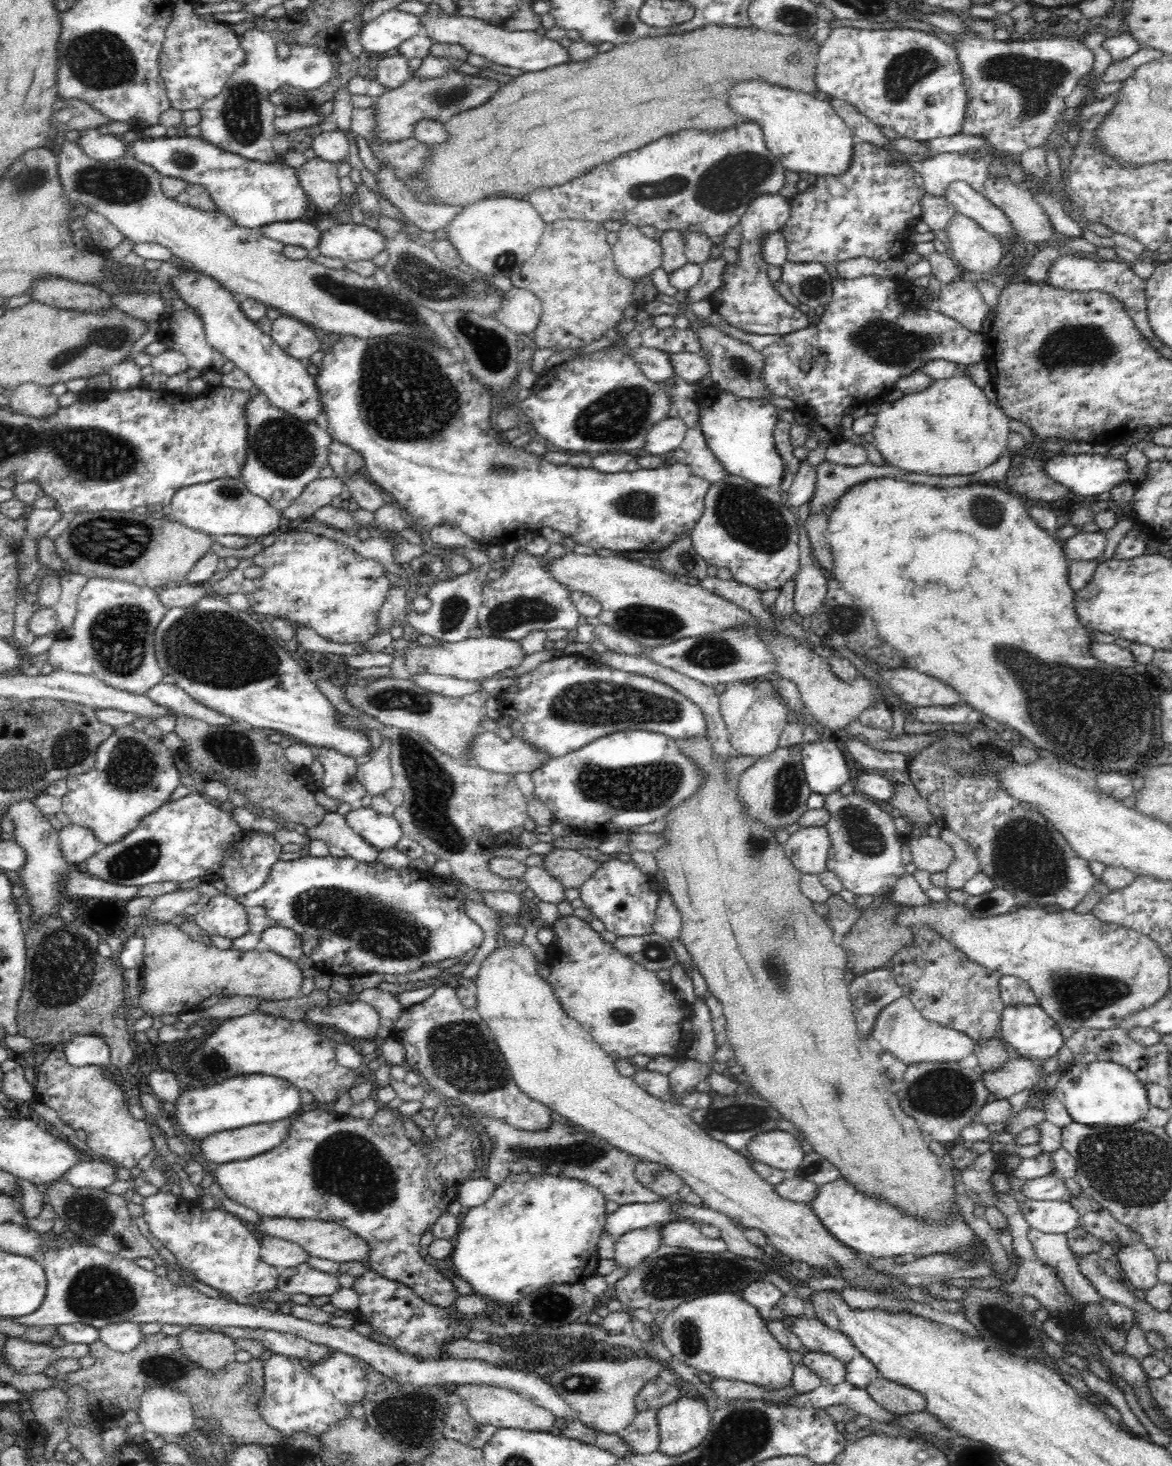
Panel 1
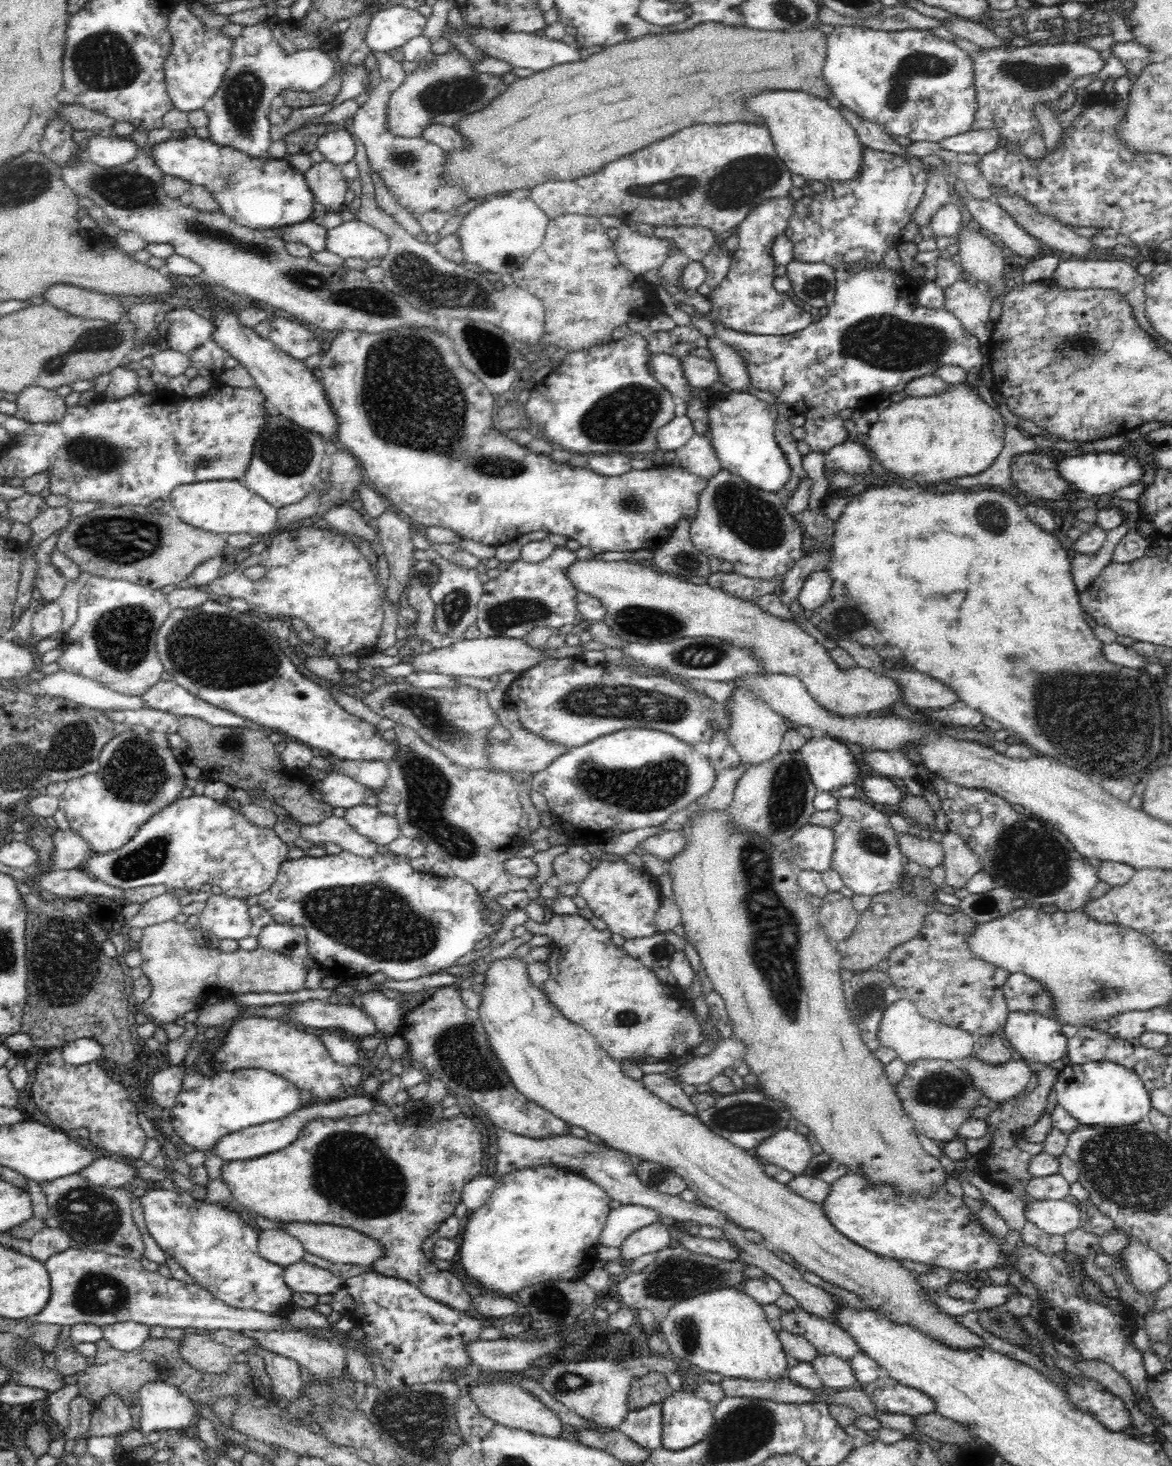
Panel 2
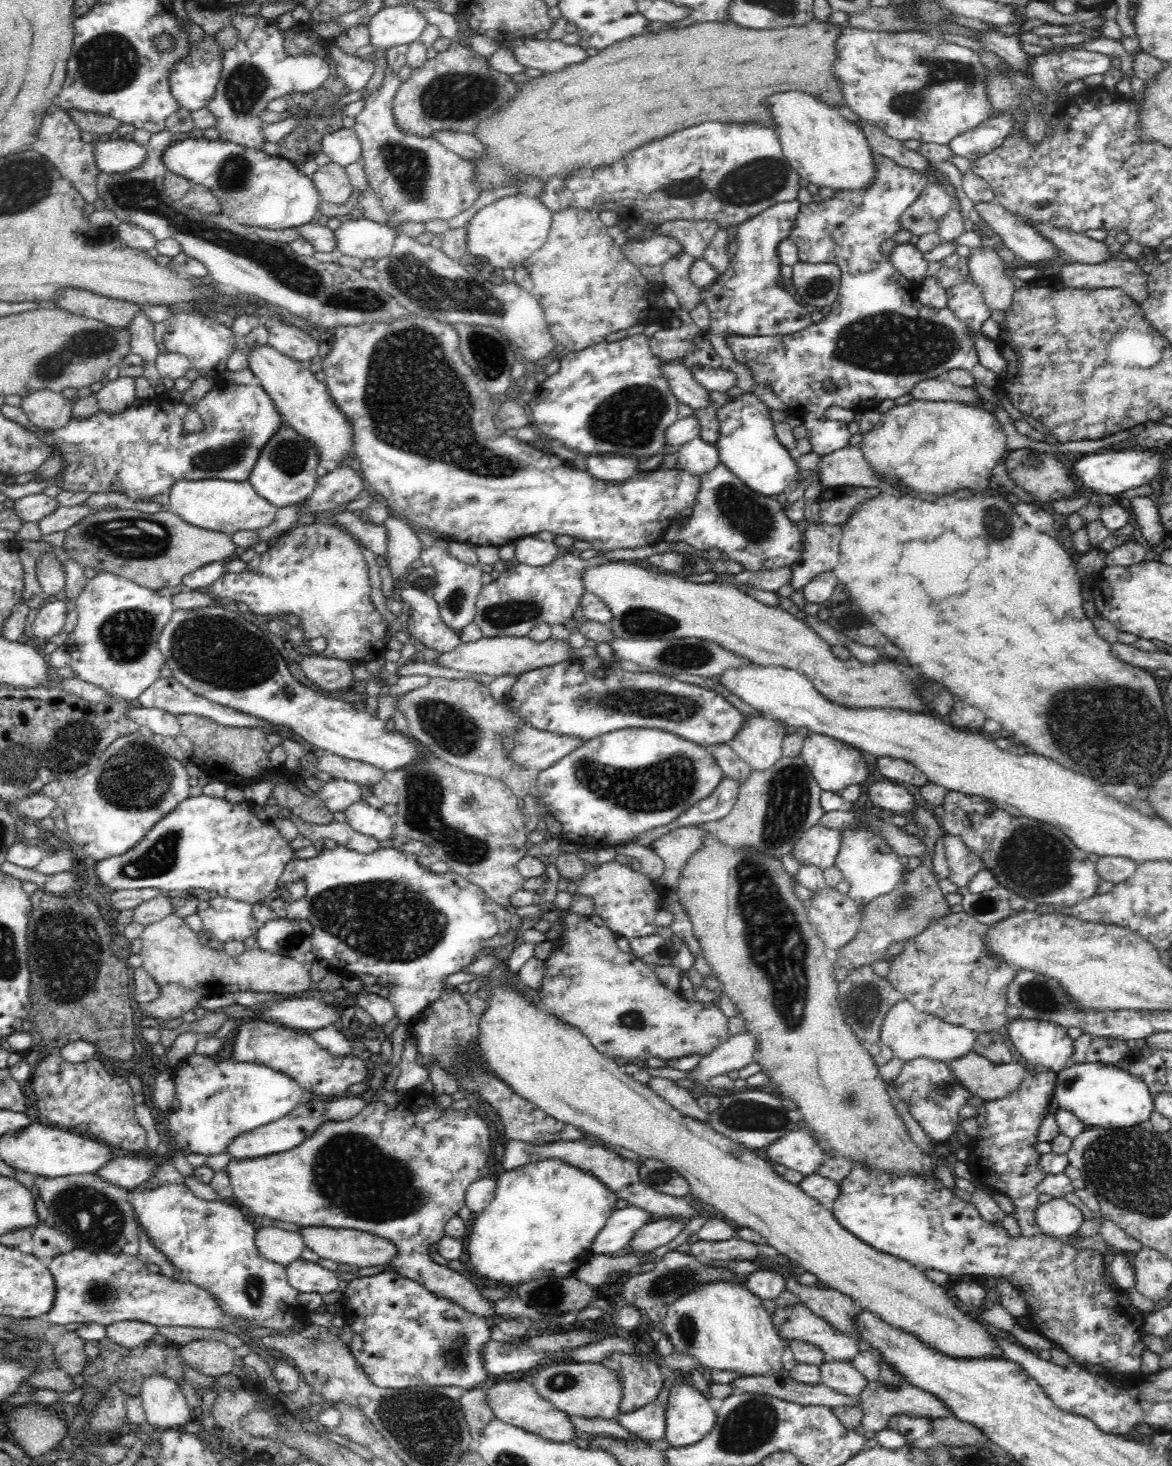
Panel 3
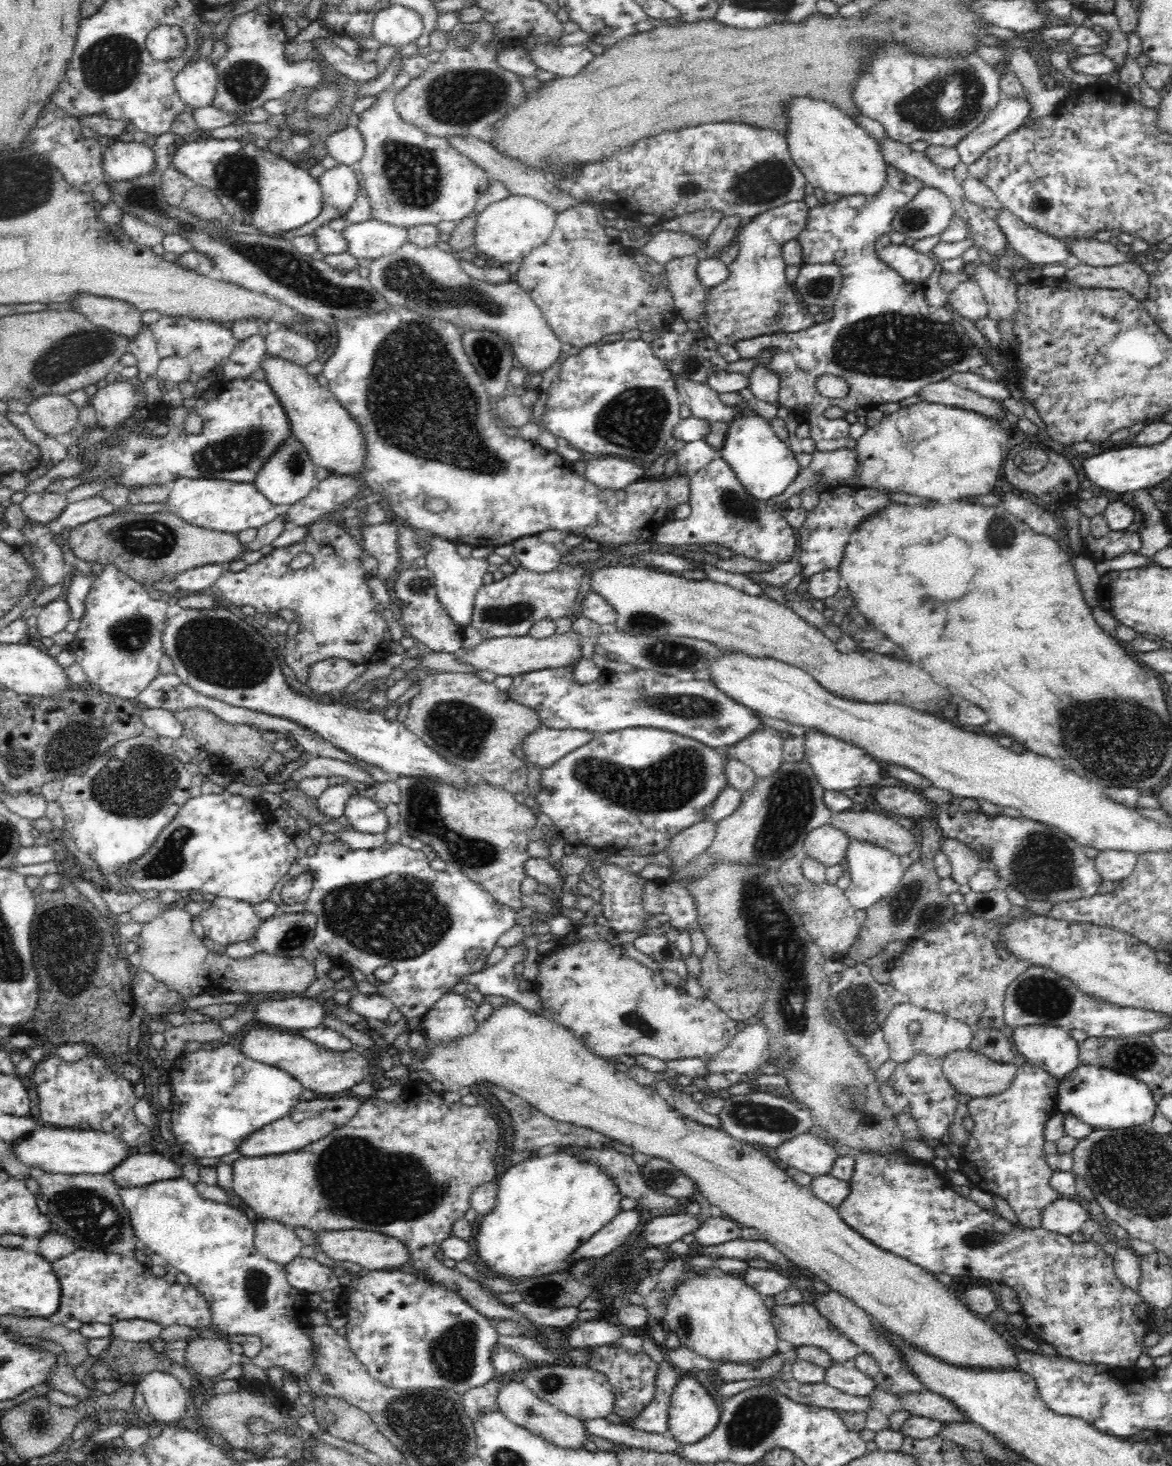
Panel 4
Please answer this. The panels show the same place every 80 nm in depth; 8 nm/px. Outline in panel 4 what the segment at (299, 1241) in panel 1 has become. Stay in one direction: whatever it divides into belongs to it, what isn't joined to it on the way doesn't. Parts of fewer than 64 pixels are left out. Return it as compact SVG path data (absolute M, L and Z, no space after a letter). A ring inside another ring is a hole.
M344 1229L330 1232L314 1232L317 1238L318 1251L324 1252L326 1256L334 1259L337 1263L342 1260L359 1264L363 1270L378 1271L400 1268L410 1262L410 1251L404 1242L397 1238L380 1232L369 1230Z

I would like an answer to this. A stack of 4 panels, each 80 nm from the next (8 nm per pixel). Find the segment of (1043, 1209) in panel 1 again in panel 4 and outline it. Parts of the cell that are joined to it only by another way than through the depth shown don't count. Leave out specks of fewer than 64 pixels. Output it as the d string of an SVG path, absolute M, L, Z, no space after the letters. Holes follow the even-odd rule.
M1057 1200L1050 1203L1041 1214L1041 1226L1046 1230L1069 1236L1088 1220L1087 1206L1083 1202Z

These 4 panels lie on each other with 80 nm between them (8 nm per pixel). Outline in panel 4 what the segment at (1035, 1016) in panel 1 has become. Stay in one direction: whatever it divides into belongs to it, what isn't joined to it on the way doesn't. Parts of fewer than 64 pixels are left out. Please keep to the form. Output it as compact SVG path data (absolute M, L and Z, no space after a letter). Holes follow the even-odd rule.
M1028 1025L1010 1031L1014 1047L1025 1062L1046 1070L1058 1082L1068 1078L1068 1073L1074 1072L1076 1066L1080 1064L1079 1042L1066 1029L1052 1025Z

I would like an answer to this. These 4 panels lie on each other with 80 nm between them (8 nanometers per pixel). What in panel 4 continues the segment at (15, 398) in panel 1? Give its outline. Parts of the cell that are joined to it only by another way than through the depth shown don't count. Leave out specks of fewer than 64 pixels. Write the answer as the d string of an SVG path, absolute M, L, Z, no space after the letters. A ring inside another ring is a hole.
M45 394L27 406L27 415L43 433L51 437L72 432L76 428L79 408L61 394Z

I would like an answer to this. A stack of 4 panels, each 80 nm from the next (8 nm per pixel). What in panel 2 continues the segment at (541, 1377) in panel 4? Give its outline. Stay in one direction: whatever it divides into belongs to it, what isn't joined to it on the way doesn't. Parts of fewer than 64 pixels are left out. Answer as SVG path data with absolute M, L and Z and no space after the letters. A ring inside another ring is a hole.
M655 1353L639 1358L631 1357L619 1363L614 1359L609 1360L604 1357L589 1358L585 1361L563 1362L550 1366L540 1378L540 1385L550 1393L550 1396L554 1397L554 1400L566 1405L570 1412L590 1422L595 1422L597 1426L618 1430L620 1422L630 1411L626 1406L627 1395L630 1392L630 1382L636 1375L646 1374L650 1370L671 1373L686 1367L687 1365L678 1358L670 1355L670 1360L668 1360L668 1356Z

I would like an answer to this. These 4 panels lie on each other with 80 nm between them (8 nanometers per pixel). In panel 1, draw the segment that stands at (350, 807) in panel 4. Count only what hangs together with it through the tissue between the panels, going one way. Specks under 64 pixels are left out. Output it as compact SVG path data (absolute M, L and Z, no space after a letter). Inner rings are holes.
M372 806L352 808L345 817L352 830L379 851L396 849L403 837L401 826L393 815L380 814Z

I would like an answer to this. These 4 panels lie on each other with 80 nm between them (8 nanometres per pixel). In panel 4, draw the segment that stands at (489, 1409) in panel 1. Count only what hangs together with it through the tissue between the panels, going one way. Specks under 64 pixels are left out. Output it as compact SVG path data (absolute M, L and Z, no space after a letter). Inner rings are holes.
M510 1381L505 1384L497 1394L496 1408L509 1419L510 1422L522 1426L535 1435L554 1443L560 1448L582 1449L583 1444L588 1440L587 1430L583 1427L583 1421L574 1416L566 1414L558 1407L537 1397L534 1392L526 1388L526 1384L517 1381Z

